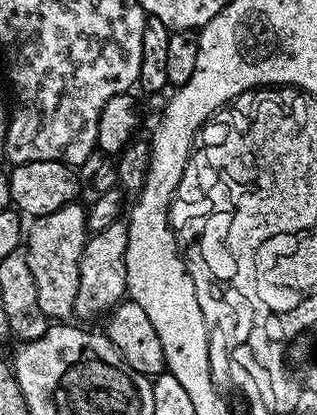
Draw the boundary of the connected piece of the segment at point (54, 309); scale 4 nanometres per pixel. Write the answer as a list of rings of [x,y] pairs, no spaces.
[[[79,201],[70,202],[65,206],[58,208],[56,212],[50,212],[46,216],[41,218],[31,219],[30,225],[26,230],[26,253],[28,256],[28,263],[30,264],[30,272],[34,275],[34,288],[38,288],[38,305],[42,308],[42,312],[46,312],[46,316],[49,320],[68,320],[73,317],[72,309],[74,308],[74,296],[78,296],[78,264],[82,260],[82,248],[84,243],[88,241],[90,237],[90,231],[88,228],[88,220],[85,207]]]

